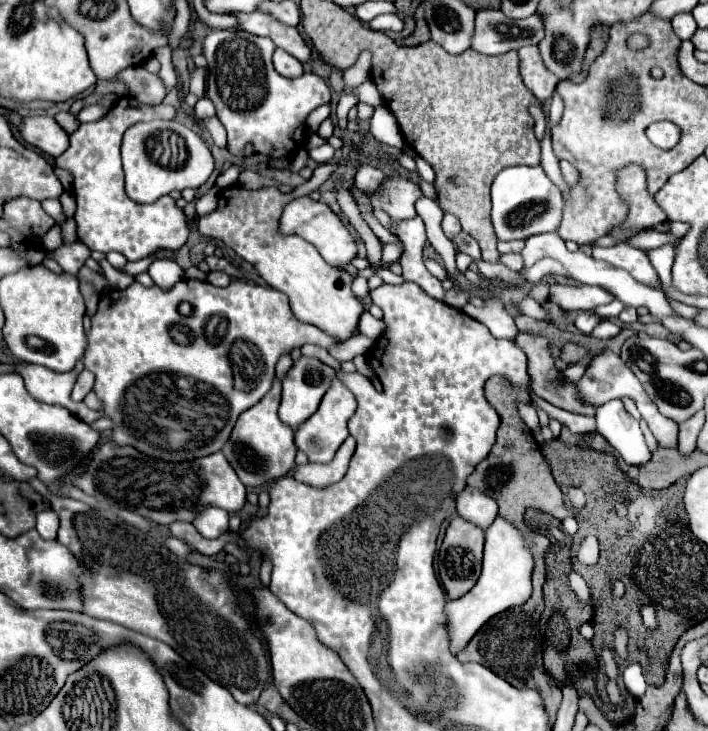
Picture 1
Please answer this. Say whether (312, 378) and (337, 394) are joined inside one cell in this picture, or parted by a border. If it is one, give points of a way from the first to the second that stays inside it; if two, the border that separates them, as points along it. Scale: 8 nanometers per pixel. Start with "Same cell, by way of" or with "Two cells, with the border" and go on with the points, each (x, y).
Two cells, with the border (294, 429), (297, 429), (299, 424), (302, 424), (307, 418), (315, 414), (319, 409), (323, 396), (327, 393), (332, 381), (335, 381), (337, 376)

